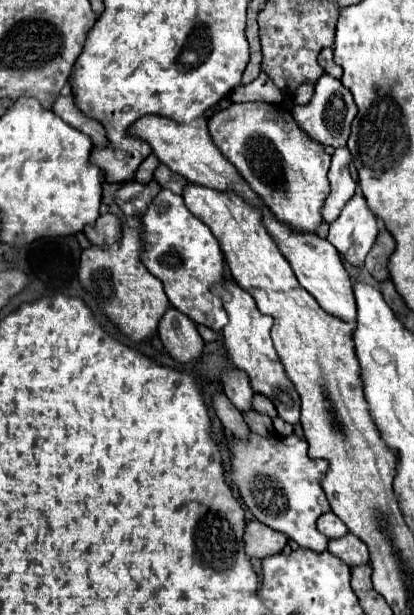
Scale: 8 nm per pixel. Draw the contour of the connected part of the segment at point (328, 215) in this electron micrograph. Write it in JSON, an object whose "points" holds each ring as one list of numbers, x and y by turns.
{"points":[[338,148,336,154,332,156,332,166,328,172,330,178,330,194,322,206,322,218,324,222,334,222,342,210,342,206,354,196,356,182,352,180,348,172,350,164,350,152,348,148]]}

